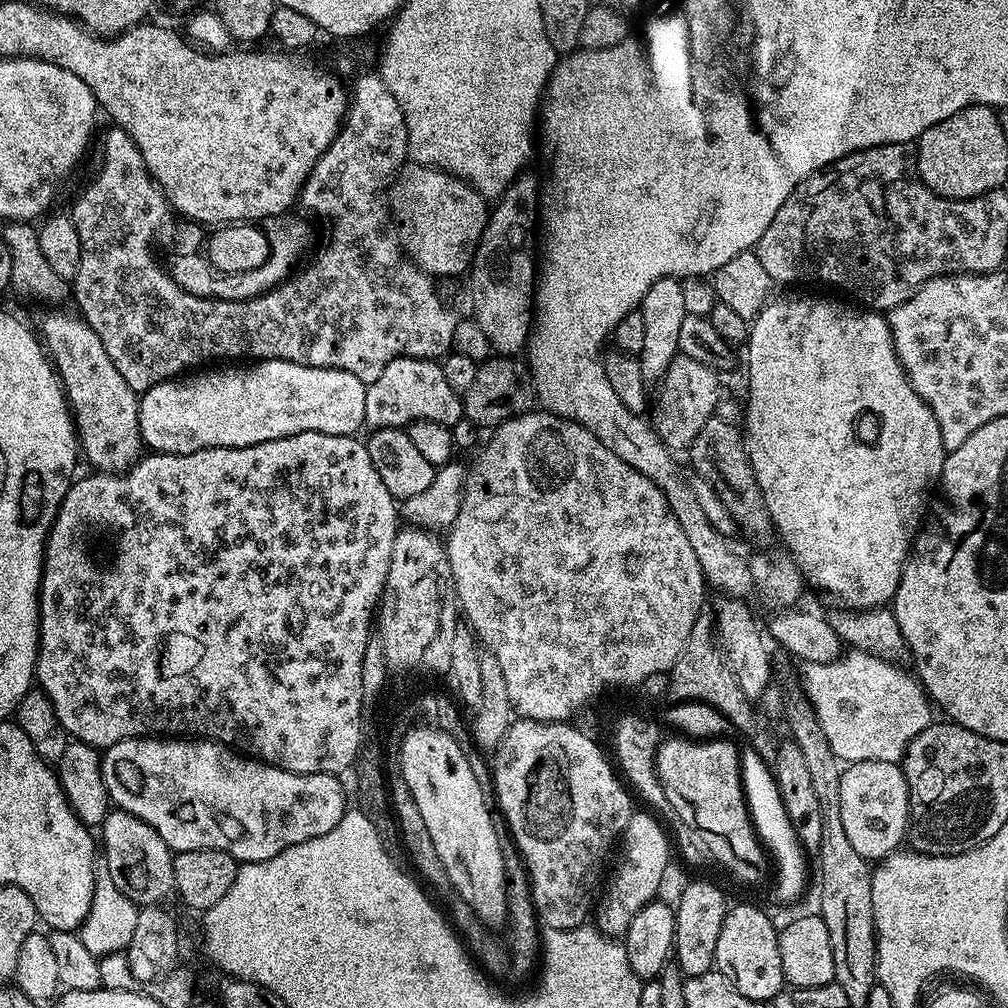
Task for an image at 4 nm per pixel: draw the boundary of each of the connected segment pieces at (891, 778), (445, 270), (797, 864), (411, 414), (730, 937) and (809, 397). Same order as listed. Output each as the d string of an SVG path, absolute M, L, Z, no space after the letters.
M867 760L857 764L848 764L840 777L840 793L842 794L842 826L846 829L846 838L850 838L850 846L862 854L869 862L879 862L891 856L905 843L910 832L910 801L908 783L904 777L904 769L897 762L878 762Z
M413 163L411 167L401 171L390 185L390 216L394 224L396 220L395 235L398 237L400 251L433 278L460 275L463 277L469 271L472 256L476 253L478 242L486 230L489 201L465 180L450 176L439 168L430 168L426 164L418 163Z
M751 744L743 746L739 751L740 774L748 812L751 814L752 824L755 826L757 836L774 863L774 880L776 876L774 896L778 903L790 904L796 901L806 888L809 857L801 845L801 840L794 833L785 803L782 802L781 790L777 786L775 773L771 770L765 757L761 756L755 747Z
M399 356L394 362L390 362L374 378L372 384L364 389L366 404L364 410L364 422L369 429L377 428L404 428L412 424L415 420L429 420L439 424L453 425L457 424L462 418L462 396L459 392L454 392L446 386L446 380L440 369L440 364L436 360L419 360L409 356Z
M733 903L726 914L726 922L722 924L722 934L718 936L718 950L716 951L714 968L726 978L730 978L730 982L738 990L738 994L751 1000L771 1002L783 988L786 988L777 925L772 925L771 918L762 909L755 908L752 904Z
M784 296L781 300L772 298L765 305L764 309L755 316L751 321L750 331L746 341L746 349L748 348L748 409L744 412L744 424L742 423L742 431L744 434L744 445L748 451L750 462L754 466L754 472L758 478L758 486L762 490L762 494L766 498L766 506L772 515L772 523L776 526L779 539L784 540L783 547L790 551L795 557L796 564L804 571L807 583L812 584L816 588L821 588L824 592L829 592L834 599L838 600L843 607L846 608L882 608L891 605L892 600L896 596L898 590L898 582L902 578L902 570L904 564L908 560L908 553L912 550L912 545L921 531L922 523L920 519L924 516L924 507L928 504L928 483L939 481L940 471L944 469L944 443L942 442L942 430L938 430L938 418L934 418L934 410L930 410L930 406L926 406L926 402L918 396L914 390L914 386L910 386L908 375L904 373L904 367L900 364L898 354L894 350L894 342L892 341L892 331L888 325L887 319L879 311L869 310L864 306L857 306L855 303L847 302L843 304L840 300L827 300L824 296Z

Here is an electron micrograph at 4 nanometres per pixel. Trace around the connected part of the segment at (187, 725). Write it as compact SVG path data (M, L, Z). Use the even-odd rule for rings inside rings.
M303 432L303 433L302 433L302 434L294 434L294 435L293 435L293 436L282 436L282 435L279 435L279 434L276 434L276 435L273 435L273 436L274 436L274 438L273 438L273 440L268 440L268 438L261 438L261 440L259 440L259 442L257 442L257 443L256 443L256 444L251 444L251 445L250 445L250 446L242 446L242 447L241 447L241 448L203 448L203 449L202 449L202 450L198 450L198 451L197 451L197 452L191 452L191 453L190 453L190 454L178 454L178 455L177 455L177 456L175 456L175 455L174 455L174 454L170 454L170 453L169 453L169 452L162 452L162 453L159 453L159 454L144 454L144 455L141 455L141 457L140 457L140 459L139 459L139 460L137 460L137 461L136 461L136 463L135 463L135 464L133 464L133 465L132 465L132 467L131 467L131 468L129 468L129 469L128 469L128 471L127 471L127 472L117 472L117 473L115 473L115 474L113 474L113 473L110 473L110 472L96 472L96 473L95 473L95 474L91 474L91 475L92 475L92 476L84 476L84 477L82 477L82 478L81 478L81 480L80 480L80 477L79 477L79 479L77 479L77 480L76 480L76 481L75 481L75 483L73 483L73 485L72 485L72 487L71 487L71 488L69 488L69 490L68 490L68 493L67 493L67 494L66 494L66 498L65 498L65 499L64 499L64 500L63 500L63 502L61 502L61 504L60 504L60 508L59 508L59 509L58 509L58 510L57 510L57 512L56 512L56 517L55 517L55 518L54 518L54 522L53 522L53 523L52 523L52 529L50 529L50 531L49 531L49 532L48 532L48 540L47 540L47 541L46 541L46 542L45 542L45 544L44 544L44 569L43 569L43 570L42 570L42 574L41 574L41 575L40 575L40 645L39 645L39 646L38 646L38 654L37 654L37 655L36 655L36 679L35 679L35 683L36 683L36 684L37 684L37 685L38 685L38 688L39 688L39 691L41 691L41 692L44 692L44 693L45 693L45 694L46 694L46 698L50 698L50 702L51 702L51 703L52 703L52 705L53 705L53 706L54 706L54 714L55 714L55 715L56 715L56 717L57 717L57 718L58 718L58 722L59 722L59 723L60 723L60 724L61 724L61 726L63 726L63 727L64 727L64 728L65 728L65 729L66 729L66 731L68 731L68 734L69 734L69 737L71 737L71 739L72 739L72 740L80 740L80 741L82 741L82 743L84 743L84 744L89 744L89 745L90 745L90 747L92 747L92 748L95 748L95 749L97 749L97 750L103 750L103 749L106 749L106 748L109 748L109 746L110 746L110 745L111 745L111 744L117 744L117 743L118 743L118 742L122 742L122 741L123 741L123 740L135 740L135 739L137 739L137 738L204 738L204 737L207 737L207 739L209 739L209 740L211 740L211 741L213 741L213 742L215 742L215 743L218 743L218 744L222 744L222 745L225 745L225 746L231 746L231 747L232 747L232 748L233 748L233 749L236 749L236 750L239 750L239 751L240 751L240 752L241 752L241 753L244 753L244 754L247 754L247 755L248 755L248 756L249 756L249 757L252 757L252 758L259 758L259 759L261 759L261 760L263 760L263 761L264 761L264 763L265 763L265 764L273 764L273 766L274 766L274 767L276 767L276 768L281 768L281 769L282 769L282 770L286 770L286 771L287 771L287 772L297 772L297 773L298 773L298 774L322 774L322 773L323 773L323 772L331 772L331 773L333 773L333 774L344 774L344 771L346 771L346 773L347 773L347 772L348 772L348 771L349 771L349 769L351 769L351 768L352 768L352 767L353 767L353 765L355 765L355 763L356 763L356 755L358 755L358 754L359 754L359 748L360 748L360 744L361 744L361 737L362 737L362 729L361 729L361 730L360 730L360 712L362 712L362 705L361 705L361 702L360 702L360 690L361 690L361 688L362 688L362 660L363 660L363 655L364 655L364 654L366 654L366 648L367 648L367 644L368 644L368 641L369 641L369 639L370 639L370 633L371 633L371 632L372 632L372 631L373 631L373 628L374 628L374 613L375 613L375 612L376 612L376 611L377 611L377 608L378 608L378 605L379 605L379 603L380 603L380 595L381 595L381 594L382 594L382 590L383 590L383 589L384 589L384 583L385 583L385 582L386 582L386 574L387 574L387 573L388 573L388 571L389 571L389 570L390 570L390 550L391 550L391 549L392 549L392 547L393 547L393 546L394 546L394 538L395 538L395 537L396 537L396 533L397 533L397 531L398 531L398 504L397 504L397 501L396 501L396 500L395 500L395 499L394 499L394 497L393 497L393 496L392 496L392 495L391 495L391 494L389 494L389 492L388 492L388 491L387 491L387 490L386 490L386 486L382 486L382 478L378 478L378 474L374 474L374 466L370 466L370 460L369 460L369 454L368 454L368 449L367 449L367 447L365 447L365 445L364 445L364 444L363 444L363 443L361 443L361 441L360 441L360 444L359 444L359 442L358 442L358 441L359 441L359 439L357 439L357 437L356 437L356 436L339 436L339 435L338 435L338 434L322 434L322 433L321 433L321 432Z

